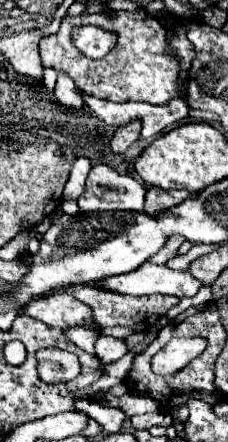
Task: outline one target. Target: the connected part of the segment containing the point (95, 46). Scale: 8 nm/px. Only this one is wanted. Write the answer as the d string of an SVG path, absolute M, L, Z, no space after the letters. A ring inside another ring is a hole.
M97 25L73 27L71 37L78 50L90 59L101 59L106 56L117 45L119 39L117 33Z

